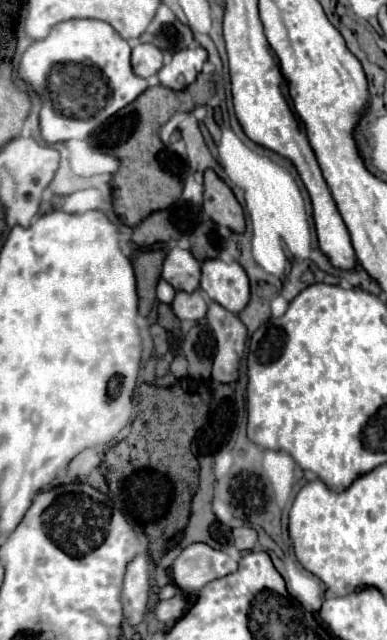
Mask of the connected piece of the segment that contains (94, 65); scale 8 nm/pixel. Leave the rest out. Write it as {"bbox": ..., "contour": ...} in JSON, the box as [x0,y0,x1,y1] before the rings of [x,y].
{"bbox":[19,19,147,143],"contour":[[[71,19],[55,25],[47,39],[35,41],[21,57],[19,75],[41,95],[41,135],[47,143],[59,143],[69,139],[87,139],[101,123],[105,123],[119,109],[135,101],[147,87],[147,79],[139,77],[131,69],[129,43],[105,21],[97,19]]]}

